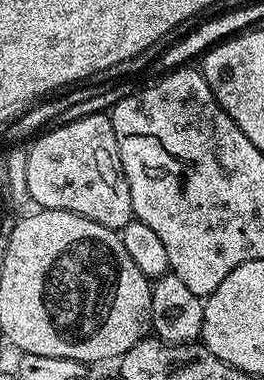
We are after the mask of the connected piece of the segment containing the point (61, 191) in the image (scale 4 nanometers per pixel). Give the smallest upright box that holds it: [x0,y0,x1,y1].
[25,112,133,231]

